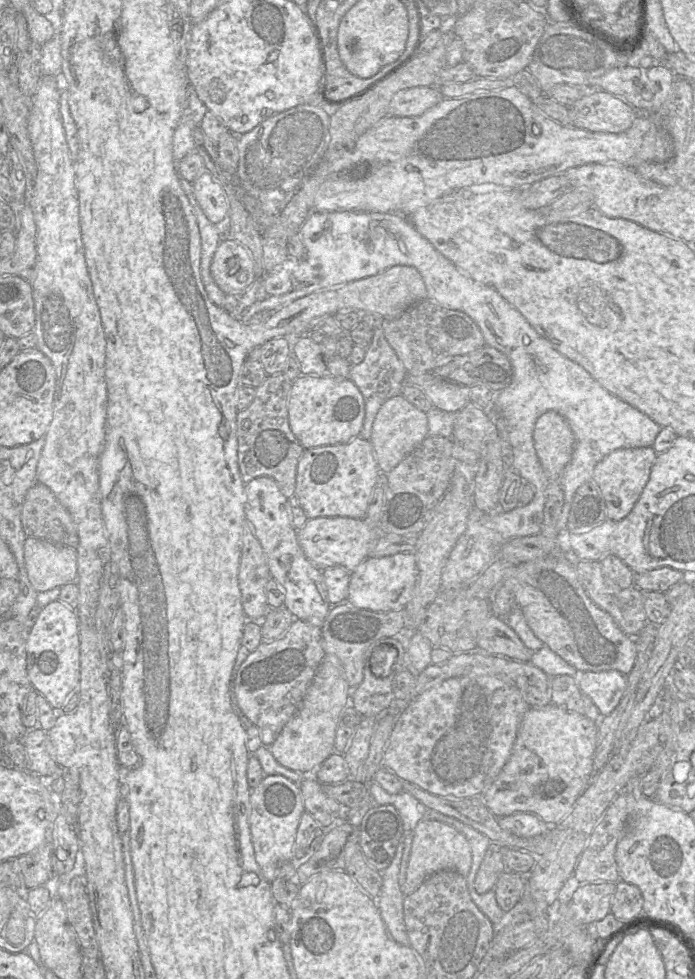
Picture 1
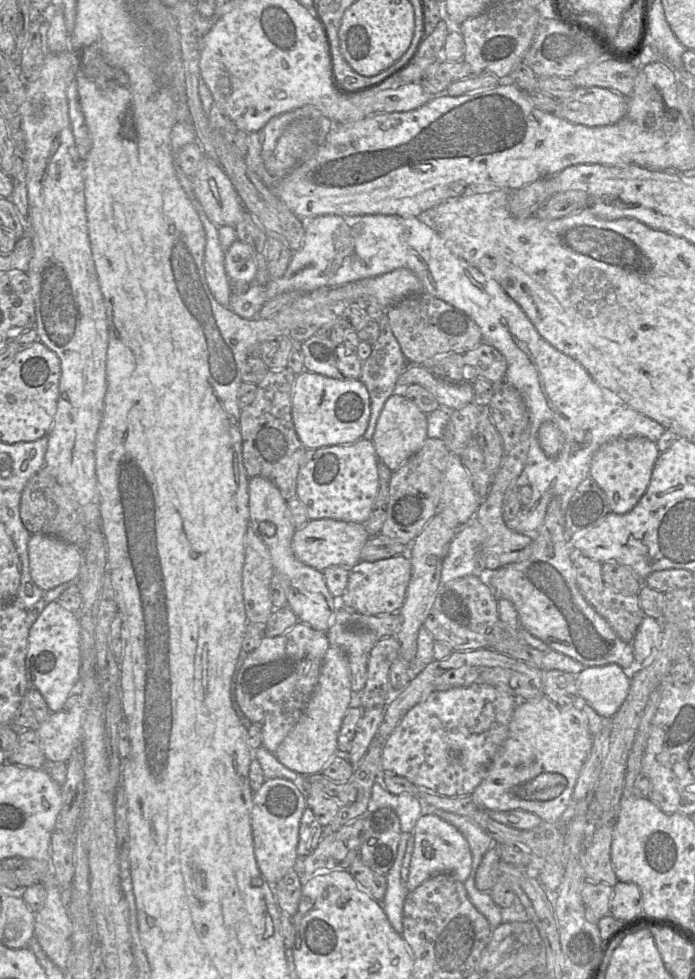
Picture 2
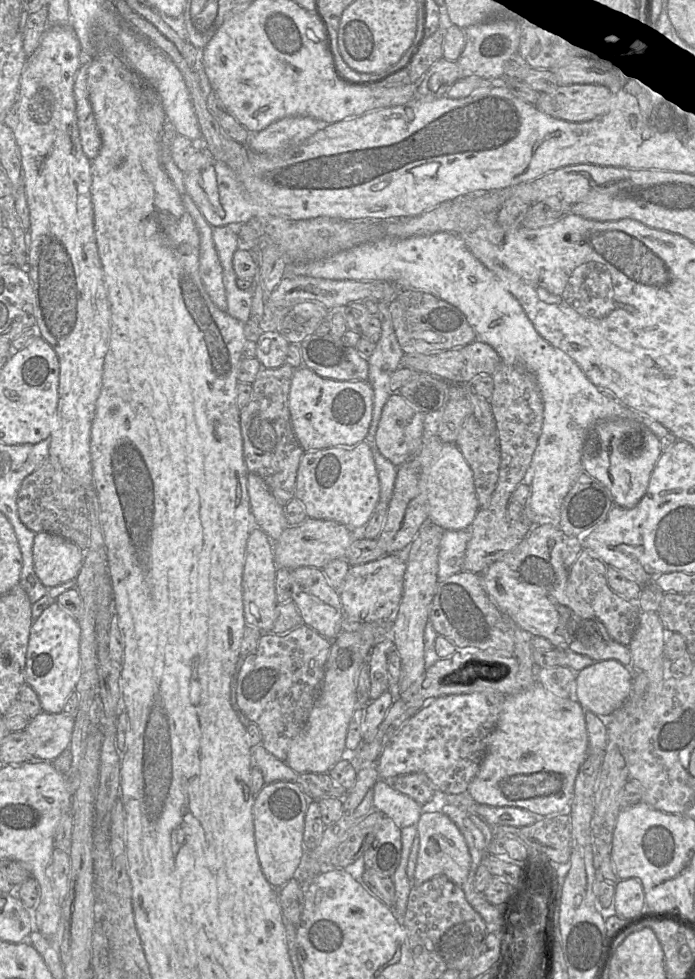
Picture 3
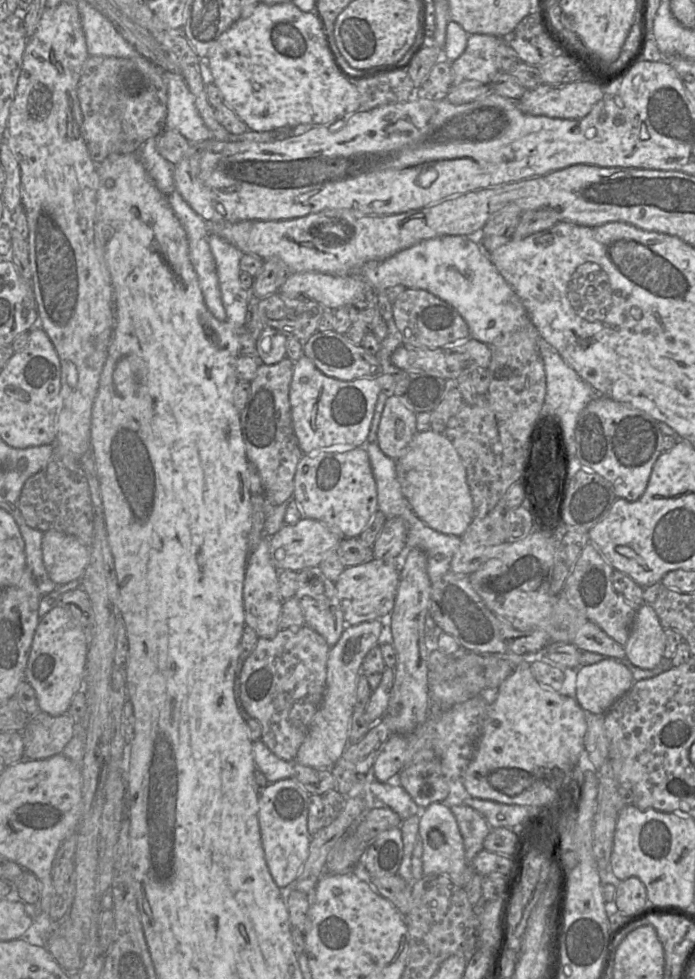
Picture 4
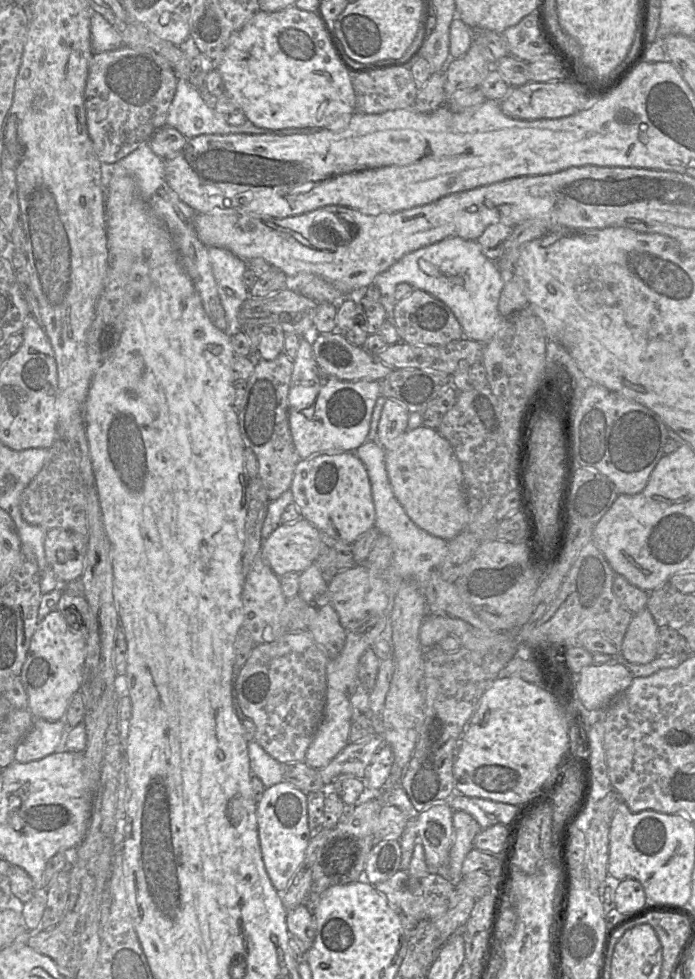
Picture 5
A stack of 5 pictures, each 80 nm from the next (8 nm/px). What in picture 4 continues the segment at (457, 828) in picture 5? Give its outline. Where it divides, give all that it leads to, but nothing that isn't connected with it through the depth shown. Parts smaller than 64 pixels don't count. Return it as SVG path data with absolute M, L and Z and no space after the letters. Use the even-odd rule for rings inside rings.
M456 805L450 808L454 815L465 848L464 885L468 884L474 875L472 861L483 850L483 842L492 830L485 818L467 805Z

